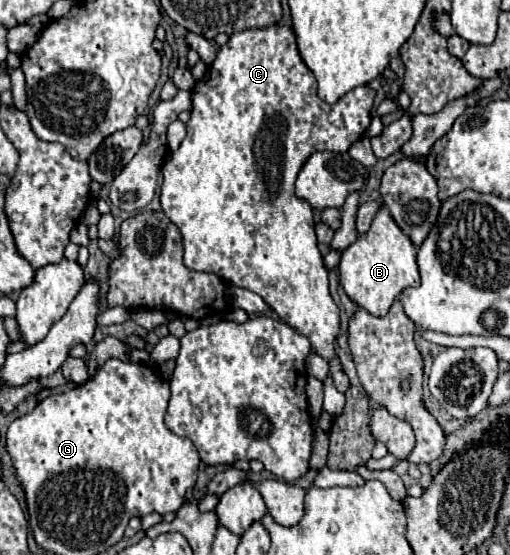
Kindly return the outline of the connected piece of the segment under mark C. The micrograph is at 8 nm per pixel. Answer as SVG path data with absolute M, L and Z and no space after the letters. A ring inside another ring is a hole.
M269 26L269 28L255 28L255 30L245 30L245 32L237 32L229 38L229 42L225 46L221 46L217 60L207 68L205 76L201 80L195 82L193 86L193 110L191 110L191 120L187 122L187 136L181 142L181 146L171 154L169 164L165 164L161 168L163 172L163 186L161 186L161 206L165 216L179 228L181 238L183 238L183 262L187 268L191 270L201 270L201 272L211 272L217 274L221 280L231 282L239 288L247 288L255 294L259 294L273 312L277 312L277 316L289 324L297 334L309 338L311 342L311 350L315 354L319 354L321 358L325 358L329 362L329 372L333 378L333 384L339 392L347 392L349 388L349 378L343 372L341 360L335 354L335 340L339 336L339 308L333 302L331 294L329 294L329 272L323 264L323 256L319 254L317 248L317 236L315 236L315 222L313 222L313 210L309 204L305 204L305 200L295 196L295 178L301 170L301 166L305 164L305 160L319 150L331 150L331 152L347 152L349 146L359 140L365 130L371 124L371 106L373 106L373 98L375 92L369 86L359 86L351 92L347 92L343 98L339 98L335 104L327 104L325 100L321 100L317 96L317 84L315 84L315 76L313 72L303 64L299 52L297 52L297 44L295 44L295 34L289 26ZM267 174L275 174L275 178L279 176L279 180L269 180L267 184Z

